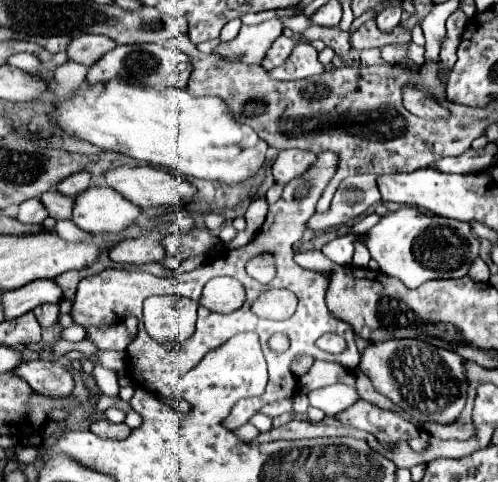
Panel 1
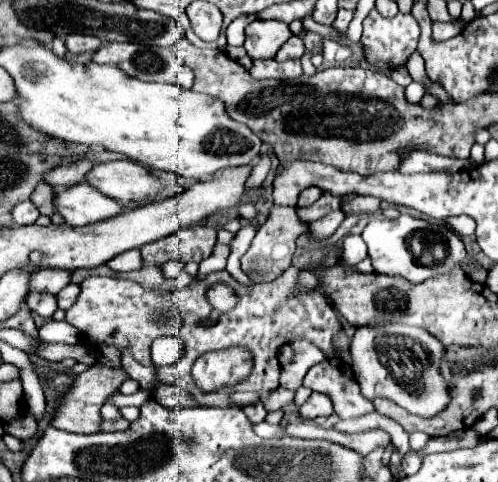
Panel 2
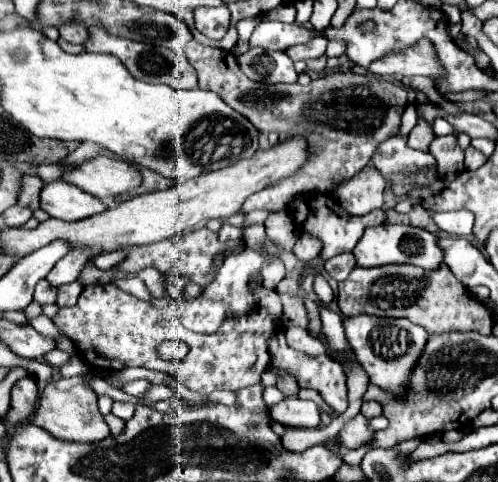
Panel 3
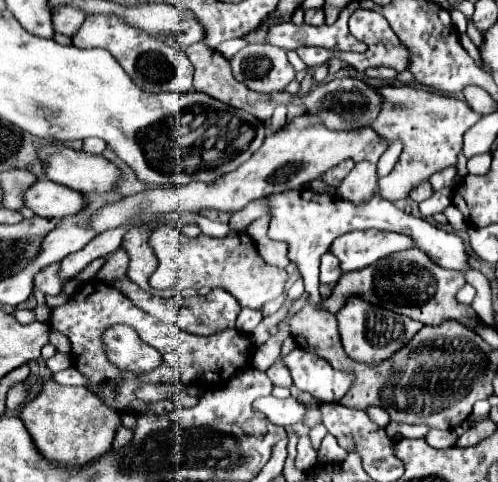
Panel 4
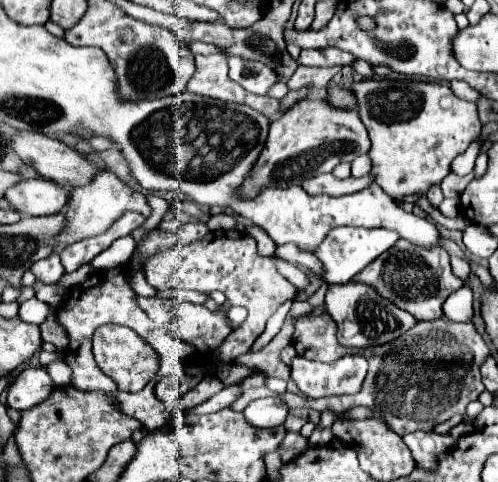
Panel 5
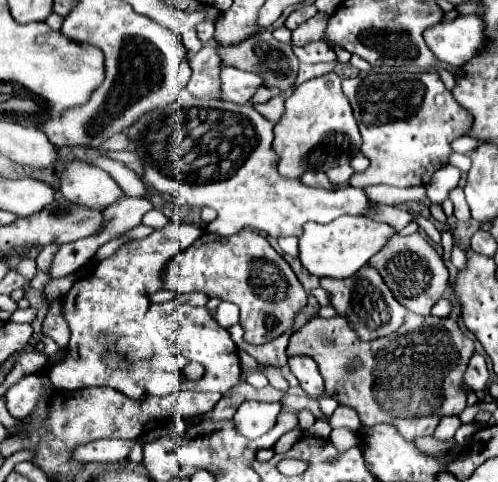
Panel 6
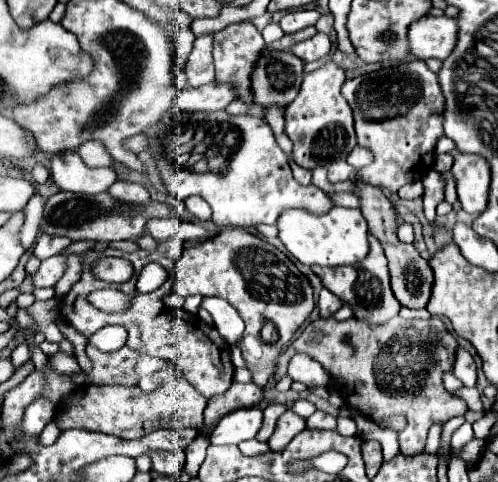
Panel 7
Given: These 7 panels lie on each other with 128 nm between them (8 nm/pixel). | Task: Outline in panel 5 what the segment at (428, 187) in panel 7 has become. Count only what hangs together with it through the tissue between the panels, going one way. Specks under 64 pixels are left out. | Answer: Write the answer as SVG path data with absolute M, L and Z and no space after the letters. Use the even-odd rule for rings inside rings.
M470 144L464 154L460 154L458 158L454 158L454 162L452 162L452 172L458 174L458 176L470 174L472 168L474 168L474 160L476 160L476 156L478 156L478 150L480 150L480 144Z

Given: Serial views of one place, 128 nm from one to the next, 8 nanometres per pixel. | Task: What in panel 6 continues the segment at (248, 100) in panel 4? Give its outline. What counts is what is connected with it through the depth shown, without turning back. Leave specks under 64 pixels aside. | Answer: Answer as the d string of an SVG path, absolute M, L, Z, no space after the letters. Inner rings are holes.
M204 44L200 52L196 52L190 58L190 68L192 68L192 78L188 82L188 92L192 92L194 96L202 98L202 96L218 96L220 92L220 56L216 52L216 48L212 48L210 44ZM272 96L266 104L256 104L254 108L262 116L266 116L270 122L278 122L282 116L282 110L284 110L284 102L282 102L282 96Z

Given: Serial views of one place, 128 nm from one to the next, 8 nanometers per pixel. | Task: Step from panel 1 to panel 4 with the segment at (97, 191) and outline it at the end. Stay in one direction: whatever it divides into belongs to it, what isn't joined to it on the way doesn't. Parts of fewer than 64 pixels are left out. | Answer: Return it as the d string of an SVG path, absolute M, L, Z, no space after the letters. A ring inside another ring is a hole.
M38 180L24 192L24 206L44 218L64 218L84 208L84 196L68 186Z

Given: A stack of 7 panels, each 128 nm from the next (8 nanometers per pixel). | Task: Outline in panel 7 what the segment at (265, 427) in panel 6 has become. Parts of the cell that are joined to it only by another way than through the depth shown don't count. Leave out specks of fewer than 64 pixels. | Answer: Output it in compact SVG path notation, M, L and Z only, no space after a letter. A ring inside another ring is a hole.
M238 408L222 416L210 434L210 444L240 444L256 436L262 426L260 408Z

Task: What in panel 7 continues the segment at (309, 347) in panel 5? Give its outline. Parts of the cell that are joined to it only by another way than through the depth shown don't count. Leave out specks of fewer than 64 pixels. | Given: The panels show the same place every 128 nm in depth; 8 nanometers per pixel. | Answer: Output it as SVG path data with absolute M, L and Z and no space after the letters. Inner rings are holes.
M400 316L390 318L384 324L368 324L366 320L312 320L302 334L286 348L278 358L276 382L286 374L290 358L298 352L318 360L332 378L344 378L346 396L342 400L348 406L360 408L368 418L404 414L408 418L406 430L400 434L400 450L404 456L412 456L424 450L426 434L432 424L446 424L454 416L468 412L464 400L450 396L442 386L442 372L452 368L452 352L456 340L448 332L442 320L404 320Z

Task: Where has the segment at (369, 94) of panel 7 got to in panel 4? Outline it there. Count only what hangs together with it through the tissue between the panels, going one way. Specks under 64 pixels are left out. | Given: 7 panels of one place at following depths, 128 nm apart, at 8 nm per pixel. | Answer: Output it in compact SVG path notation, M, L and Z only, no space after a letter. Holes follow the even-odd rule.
M376 86L376 92L382 96L382 106L380 114L372 122L374 132L388 144L400 140L404 146L394 170L378 182L380 196L396 202L408 198L410 190L428 180L432 174L456 166L462 136L482 116L476 114L464 100L428 88L416 90L414 86Z

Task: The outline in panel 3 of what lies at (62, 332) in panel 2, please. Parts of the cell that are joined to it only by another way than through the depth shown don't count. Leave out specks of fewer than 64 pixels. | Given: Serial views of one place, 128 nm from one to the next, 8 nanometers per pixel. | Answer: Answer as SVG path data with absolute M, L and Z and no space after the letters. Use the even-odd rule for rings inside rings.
M40 314L40 316L36 316L36 318L32 318L32 320L28 320L28 324L30 326L34 326L38 332L42 332L44 336L50 336L50 338L60 338L62 334L58 332L58 328L52 324L52 320L48 318L48 316L44 316L44 314Z

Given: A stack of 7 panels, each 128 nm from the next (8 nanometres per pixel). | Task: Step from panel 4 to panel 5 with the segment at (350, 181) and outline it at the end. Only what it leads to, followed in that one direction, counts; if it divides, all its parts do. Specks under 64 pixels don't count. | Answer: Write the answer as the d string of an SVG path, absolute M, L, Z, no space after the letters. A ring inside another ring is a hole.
M358 156L354 162L352 162L352 176L354 178L360 178L360 176L366 176L372 168L372 162L368 156Z

